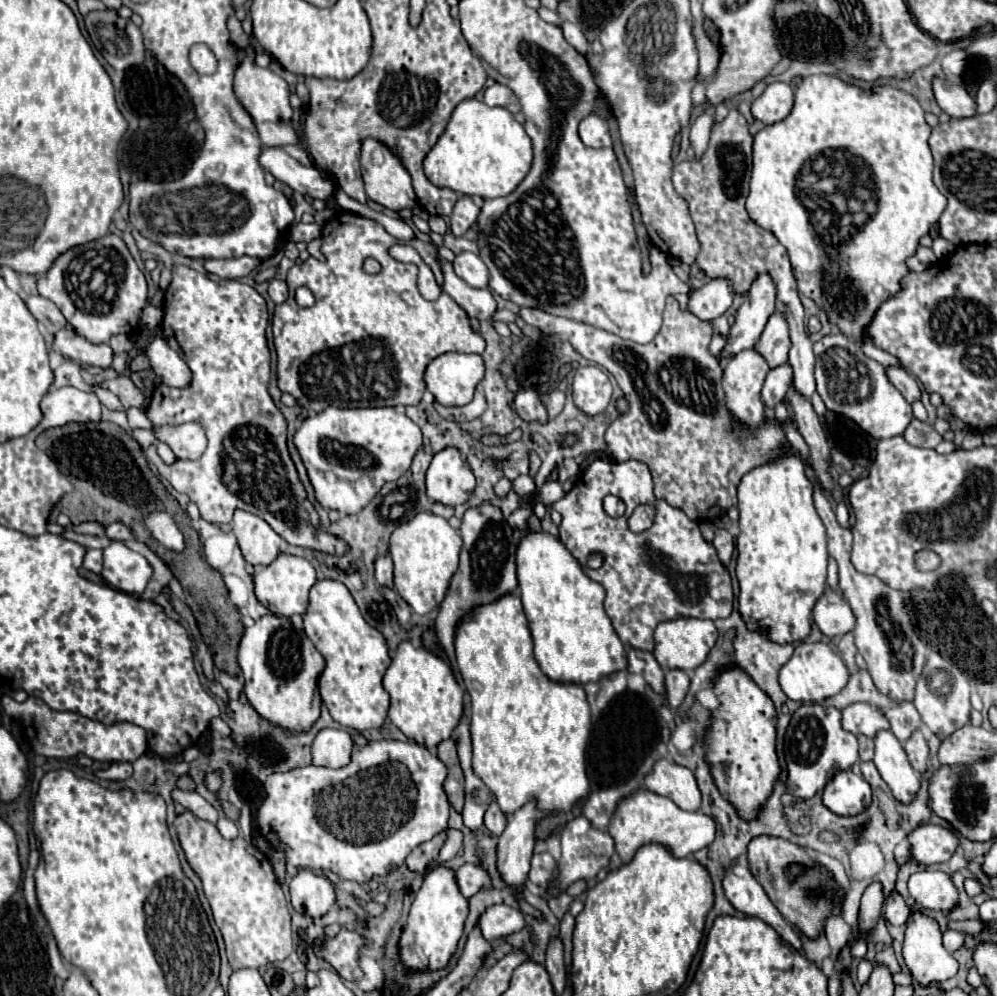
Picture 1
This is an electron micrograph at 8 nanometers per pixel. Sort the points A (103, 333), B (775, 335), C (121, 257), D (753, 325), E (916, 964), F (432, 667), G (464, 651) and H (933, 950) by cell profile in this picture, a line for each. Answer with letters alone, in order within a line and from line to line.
A C
B
D
E H
F
G

